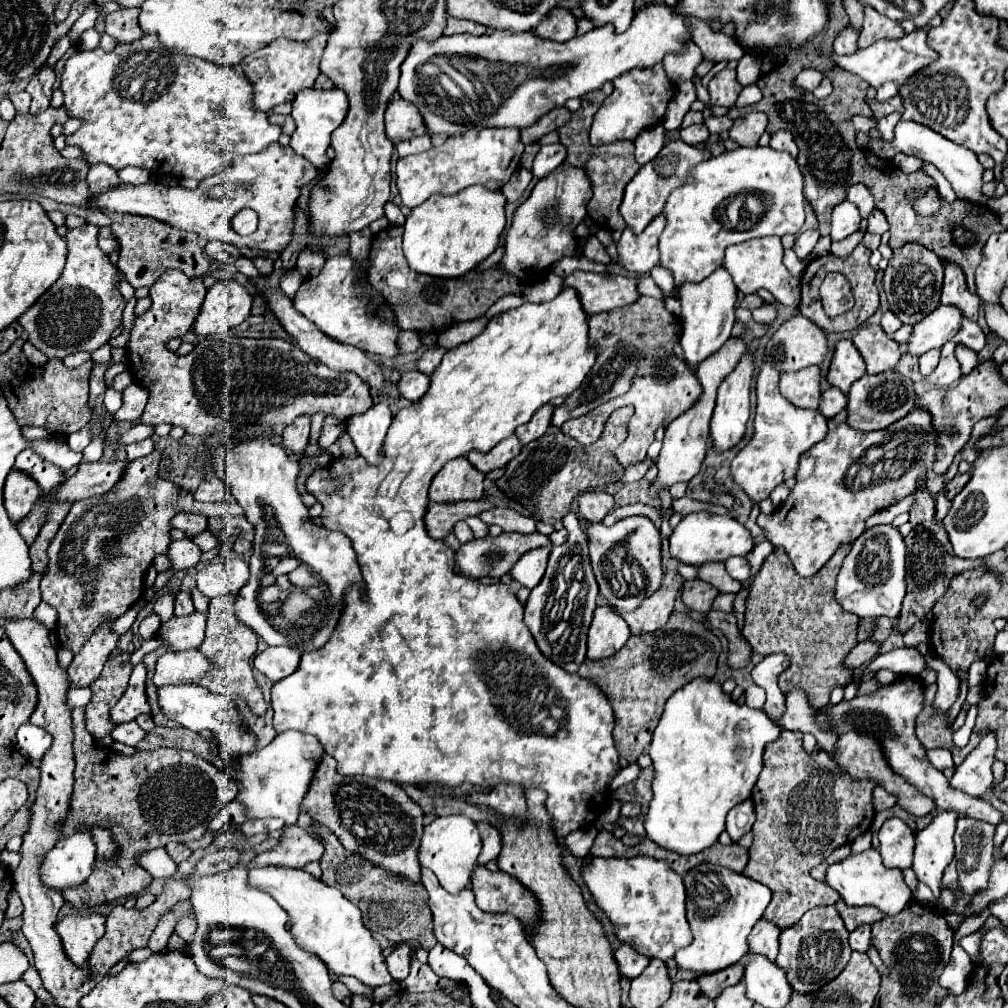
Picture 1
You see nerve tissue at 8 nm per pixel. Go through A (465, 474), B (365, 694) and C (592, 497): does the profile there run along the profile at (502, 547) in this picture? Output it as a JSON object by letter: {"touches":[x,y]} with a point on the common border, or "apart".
{"A":"apart","B":{"touches":[470,577]},"C":"apart"}

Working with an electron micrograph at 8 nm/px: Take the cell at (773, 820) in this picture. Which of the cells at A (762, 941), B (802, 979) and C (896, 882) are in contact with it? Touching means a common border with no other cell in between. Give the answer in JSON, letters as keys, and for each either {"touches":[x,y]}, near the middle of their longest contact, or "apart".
{"A":{"touches":[772,923]},"B":{"touches":[806,912]},"C":{"touches":[835,890]}}

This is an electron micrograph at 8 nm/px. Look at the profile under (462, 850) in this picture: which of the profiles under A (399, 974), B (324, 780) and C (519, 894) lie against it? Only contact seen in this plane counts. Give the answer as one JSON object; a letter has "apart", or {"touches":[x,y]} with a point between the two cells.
{"A":"apart","B":{"touches":[418,848]},"C":{"touches":[471,876]}}

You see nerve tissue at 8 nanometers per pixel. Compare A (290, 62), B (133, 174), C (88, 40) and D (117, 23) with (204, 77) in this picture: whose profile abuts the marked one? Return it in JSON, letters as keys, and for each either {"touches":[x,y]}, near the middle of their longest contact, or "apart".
{"A":{"touches":[252,92]},"B":{"touches":[139,166]},"C":{"touches":[89,50]},"D":{"touches":[130,42]}}

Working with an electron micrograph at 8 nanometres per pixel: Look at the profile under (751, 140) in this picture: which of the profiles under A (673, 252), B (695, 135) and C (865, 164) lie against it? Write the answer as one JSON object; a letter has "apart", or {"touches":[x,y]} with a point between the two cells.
{"A":{"touches":[748,146]},"B":"apart","C":{"touches":[765,115]}}

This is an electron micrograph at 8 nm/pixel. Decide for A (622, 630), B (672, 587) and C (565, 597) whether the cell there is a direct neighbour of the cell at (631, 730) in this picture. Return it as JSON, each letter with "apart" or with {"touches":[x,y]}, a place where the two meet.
{"A":{"touches":[612,655]},"B":{"touches":[657,630]},"C":{"touches":[580,665]}}

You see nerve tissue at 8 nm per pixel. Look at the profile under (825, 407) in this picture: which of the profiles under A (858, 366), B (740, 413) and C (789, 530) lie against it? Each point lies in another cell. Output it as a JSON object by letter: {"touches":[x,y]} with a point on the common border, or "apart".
{"A":{"touches":[840,389]},"B":"apart","C":{"touches":[836,415]}}

